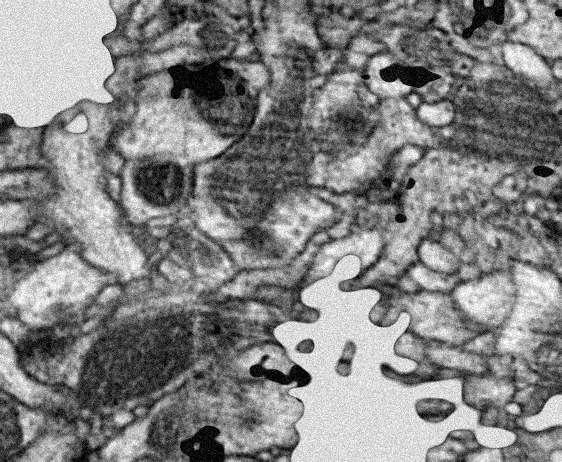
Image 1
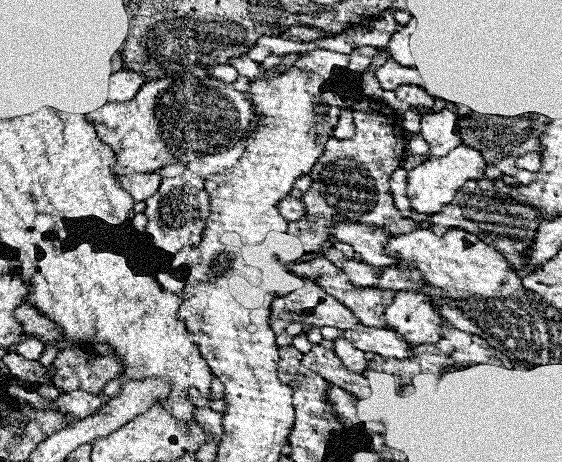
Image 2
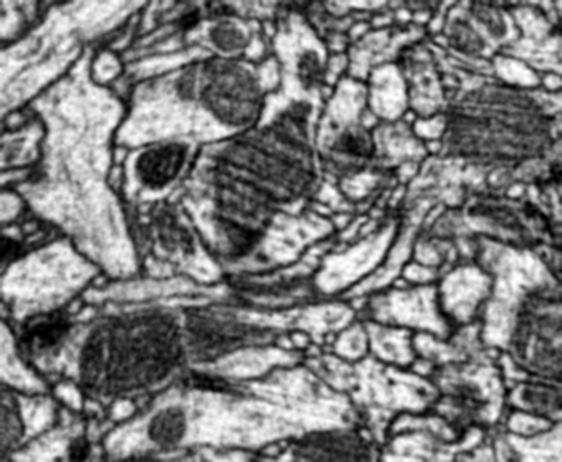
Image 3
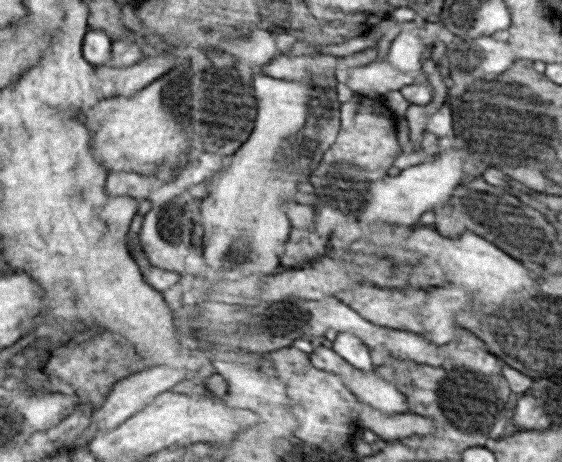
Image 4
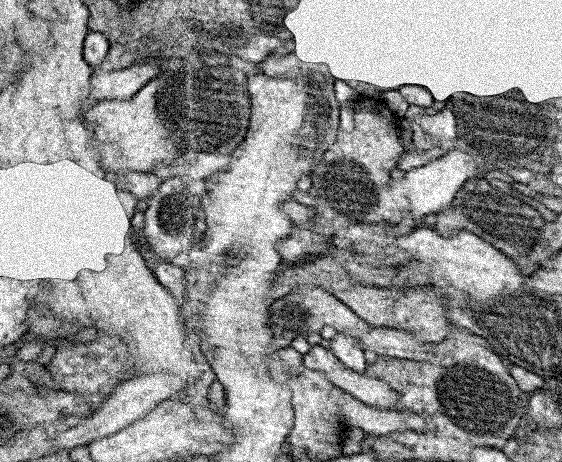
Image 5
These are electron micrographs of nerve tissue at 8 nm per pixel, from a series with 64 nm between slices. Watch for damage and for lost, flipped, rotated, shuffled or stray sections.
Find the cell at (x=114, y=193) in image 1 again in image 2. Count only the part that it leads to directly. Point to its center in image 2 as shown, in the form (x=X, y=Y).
(x=141, y=186)

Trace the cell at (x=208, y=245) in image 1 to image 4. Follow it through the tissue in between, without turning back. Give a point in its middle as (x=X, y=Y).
(x=172, y=235)

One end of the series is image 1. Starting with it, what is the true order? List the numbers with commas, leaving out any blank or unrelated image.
1, 3, 4, 5, 2

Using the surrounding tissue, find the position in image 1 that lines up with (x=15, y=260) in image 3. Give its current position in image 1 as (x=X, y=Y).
(x=20, y=272)

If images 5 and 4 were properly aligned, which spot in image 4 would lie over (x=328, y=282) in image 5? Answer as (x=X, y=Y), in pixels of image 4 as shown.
(x=327, y=283)

